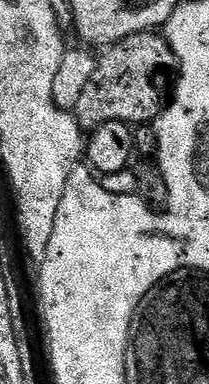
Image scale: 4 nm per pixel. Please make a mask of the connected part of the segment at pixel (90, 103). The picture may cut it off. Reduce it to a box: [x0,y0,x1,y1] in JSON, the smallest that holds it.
[73,31,177,130]

